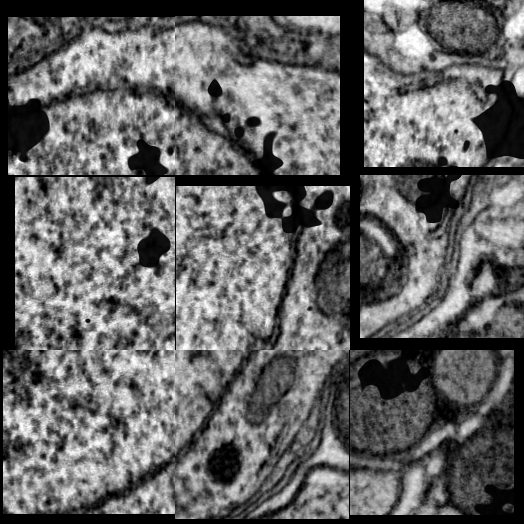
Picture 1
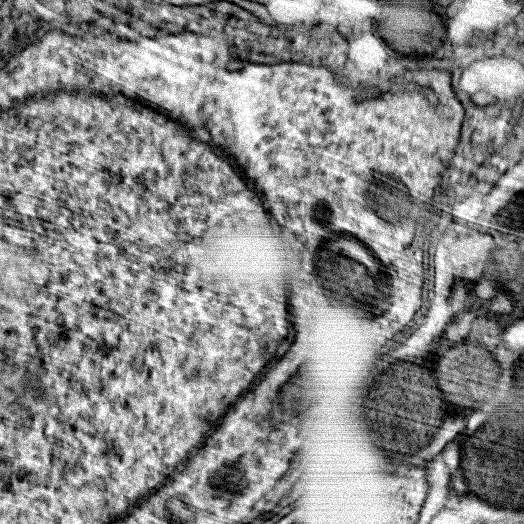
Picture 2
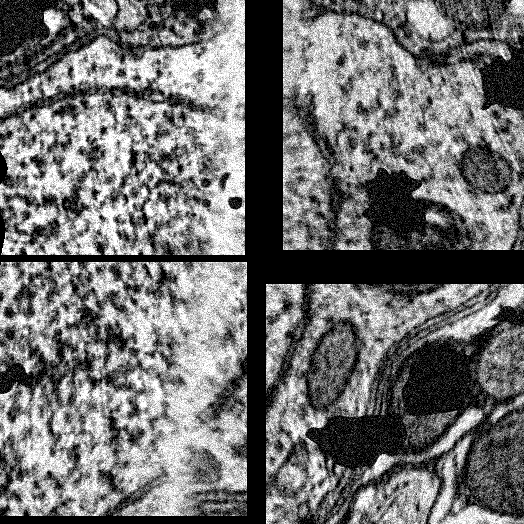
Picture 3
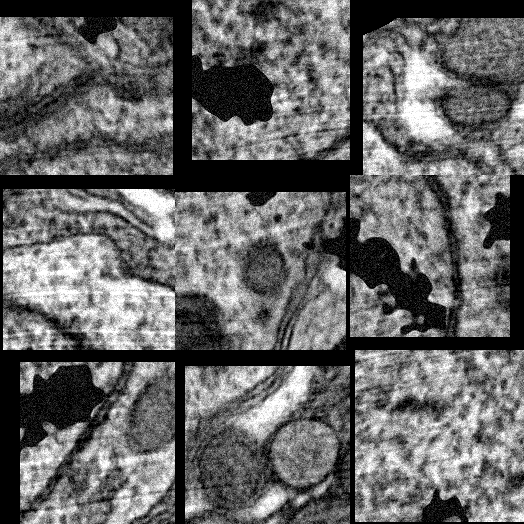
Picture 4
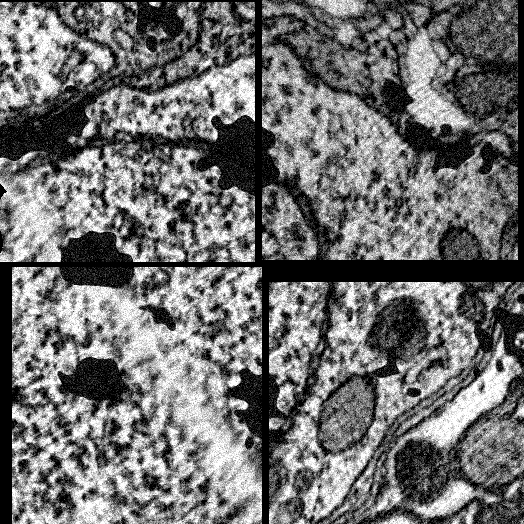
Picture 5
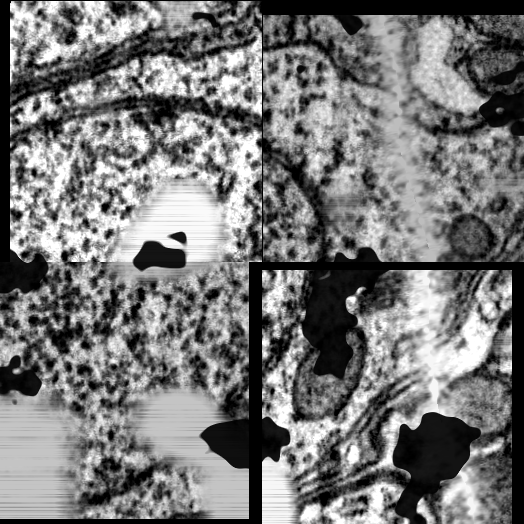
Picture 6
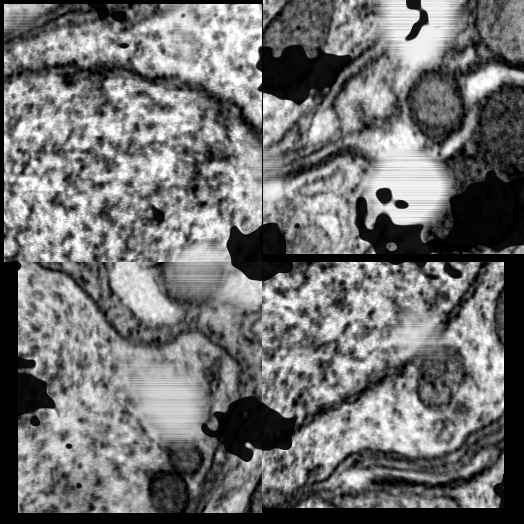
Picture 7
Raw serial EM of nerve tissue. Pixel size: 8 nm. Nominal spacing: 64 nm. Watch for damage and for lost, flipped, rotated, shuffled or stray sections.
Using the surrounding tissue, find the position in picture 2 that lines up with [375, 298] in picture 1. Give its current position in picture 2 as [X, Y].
[372, 315]

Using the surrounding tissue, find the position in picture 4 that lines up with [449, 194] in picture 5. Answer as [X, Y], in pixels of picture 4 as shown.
[259, 211]

